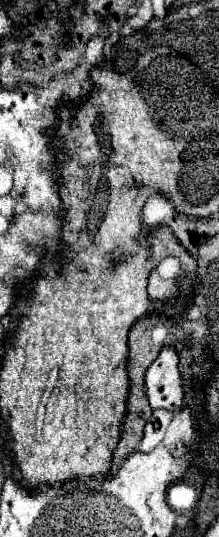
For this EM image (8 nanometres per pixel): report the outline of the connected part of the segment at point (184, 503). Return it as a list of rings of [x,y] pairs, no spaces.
[[[184,482],[172,484],[167,492],[167,502],[174,511],[193,509],[197,499],[197,492]]]

